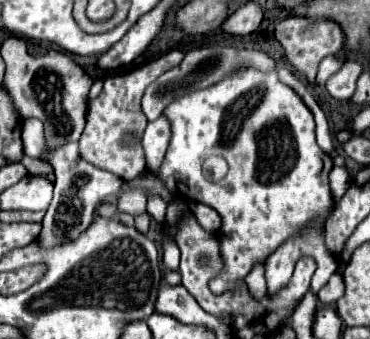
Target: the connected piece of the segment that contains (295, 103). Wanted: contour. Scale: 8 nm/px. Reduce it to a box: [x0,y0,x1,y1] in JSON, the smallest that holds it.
[156,63,332,295]

